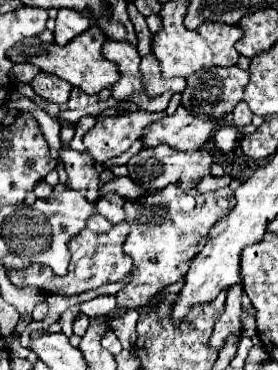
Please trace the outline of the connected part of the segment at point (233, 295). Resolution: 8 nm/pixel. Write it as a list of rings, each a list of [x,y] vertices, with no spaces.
[[[236,283],[228,291],[224,311],[218,315],[218,319],[214,323],[214,333],[212,333],[210,341],[208,341],[208,347],[212,351],[216,351],[216,353],[226,345],[228,337],[242,335],[242,323],[240,323],[242,307],[240,307],[240,297],[242,297],[242,283]]]

